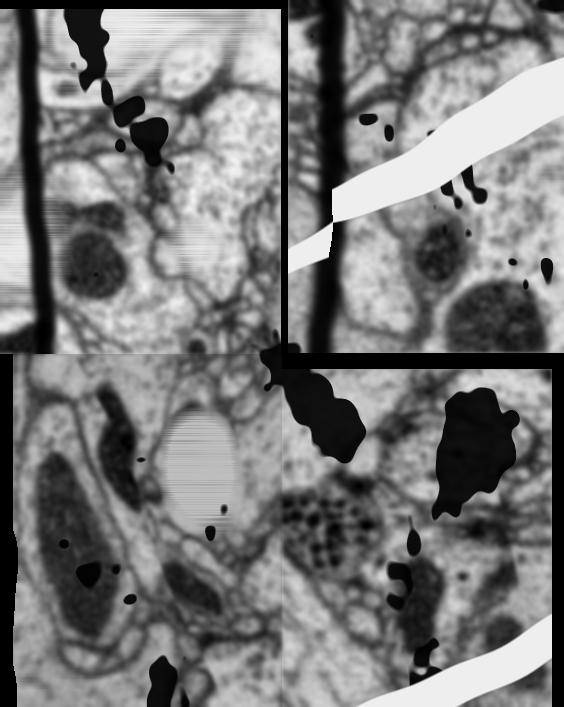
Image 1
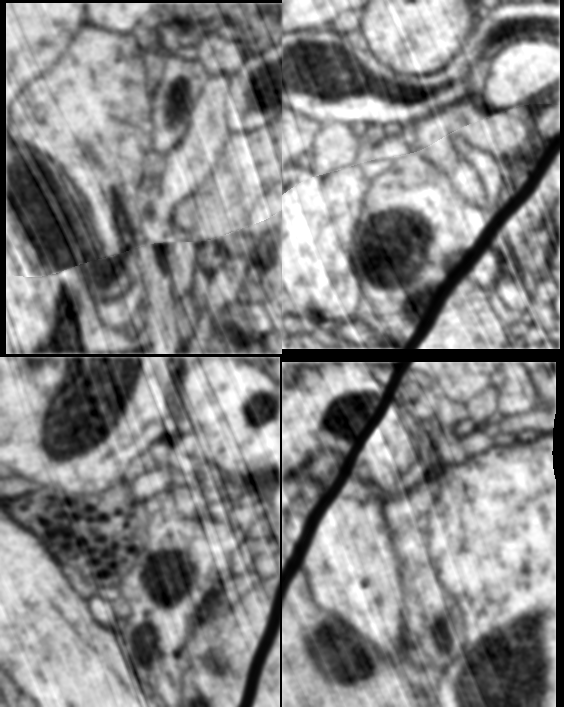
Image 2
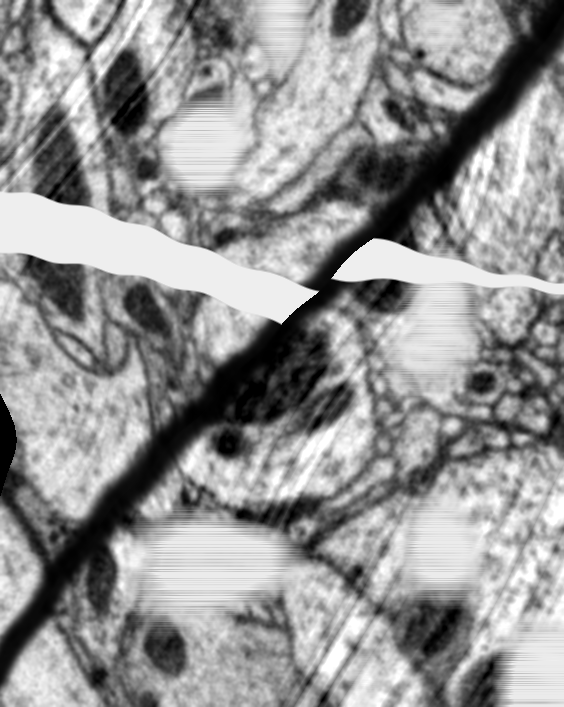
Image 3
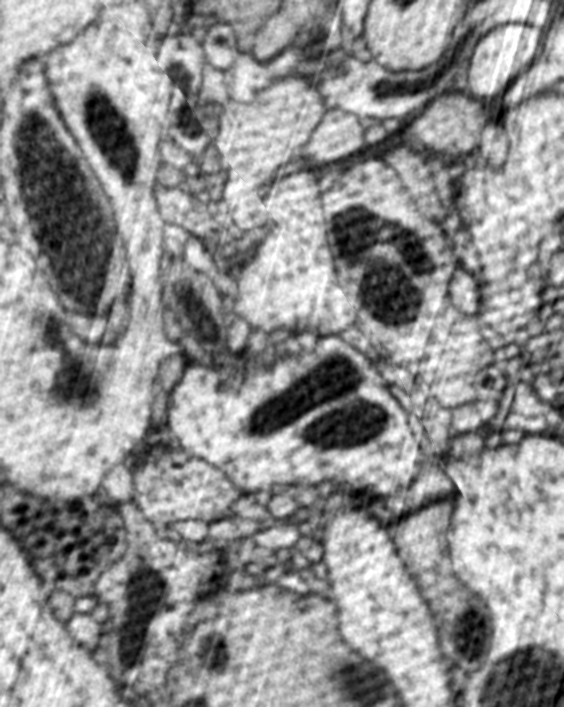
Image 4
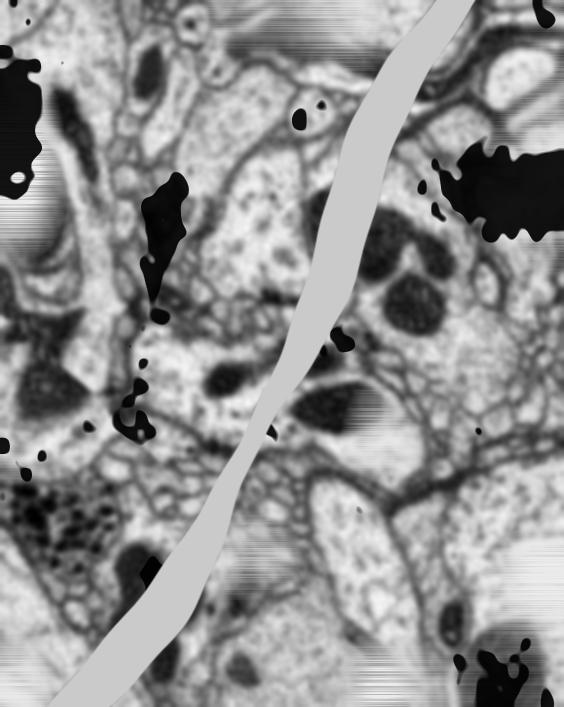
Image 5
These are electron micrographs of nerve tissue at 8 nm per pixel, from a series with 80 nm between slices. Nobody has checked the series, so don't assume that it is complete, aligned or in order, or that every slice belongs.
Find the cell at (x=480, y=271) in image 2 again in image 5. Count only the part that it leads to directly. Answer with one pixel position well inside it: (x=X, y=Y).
(x=488, y=285)

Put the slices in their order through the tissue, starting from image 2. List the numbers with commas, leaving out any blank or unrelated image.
2, 5, 4, 1, 3

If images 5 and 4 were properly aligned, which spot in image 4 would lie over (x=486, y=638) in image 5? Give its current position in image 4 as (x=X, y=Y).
(x=511, y=659)

